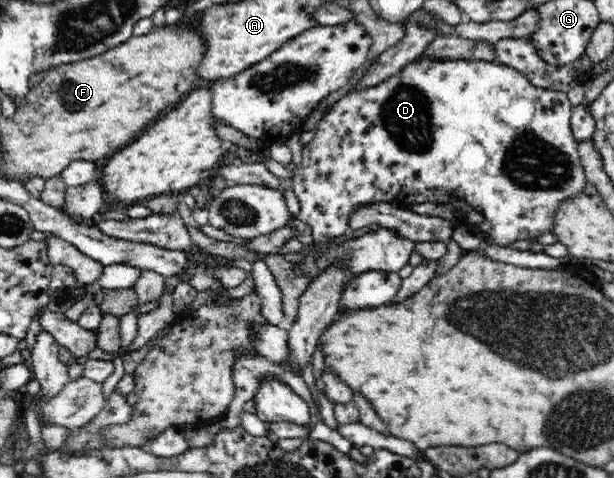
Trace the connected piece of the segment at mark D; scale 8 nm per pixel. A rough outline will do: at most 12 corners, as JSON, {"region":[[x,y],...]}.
{"region":[[412,61],[328,109],[289,180],[314,241],[452,207],[508,247],[588,182],[567,93]]}

